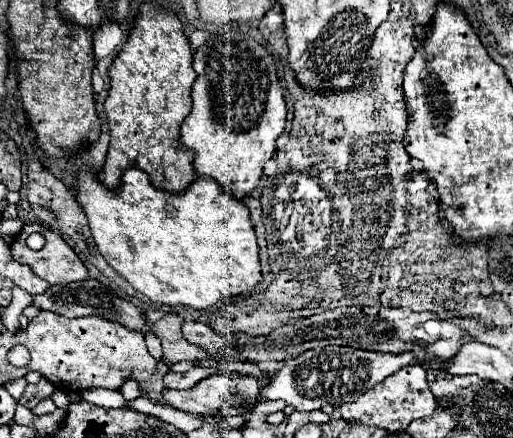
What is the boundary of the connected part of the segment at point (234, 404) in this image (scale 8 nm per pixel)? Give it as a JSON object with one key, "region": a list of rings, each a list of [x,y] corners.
{"region":[[[217,373],[217,375],[211,375],[203,381],[199,381],[193,389],[187,389],[187,391],[169,391],[165,389],[163,391],[163,401],[173,407],[173,409],[179,409],[179,411],[185,411],[185,413],[193,413],[193,415],[201,415],[201,417],[215,417],[215,415],[245,415],[253,409],[253,405],[259,401],[257,397],[259,393],[259,383],[255,377],[239,377],[237,373]]]}

